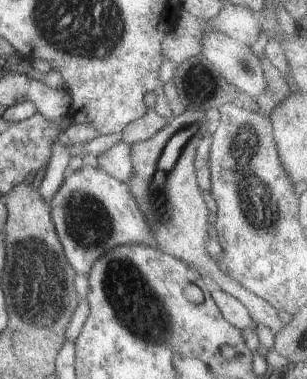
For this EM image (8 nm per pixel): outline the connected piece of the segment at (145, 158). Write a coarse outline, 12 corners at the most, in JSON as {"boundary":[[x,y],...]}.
{"boundary":[[204,110],[131,145],[126,185],[158,247],[277,333],[276,308],[220,271],[196,180]]}

